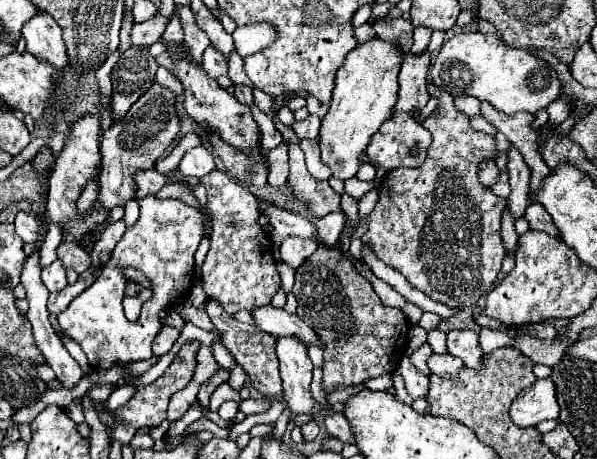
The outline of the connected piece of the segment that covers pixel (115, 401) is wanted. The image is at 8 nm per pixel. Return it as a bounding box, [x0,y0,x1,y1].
[106,384,135,421]

